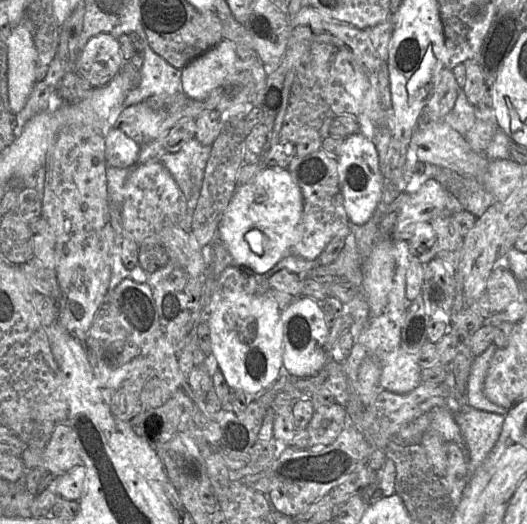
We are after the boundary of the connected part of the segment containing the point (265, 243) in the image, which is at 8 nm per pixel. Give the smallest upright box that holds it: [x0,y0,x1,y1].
[218,169,303,275]

